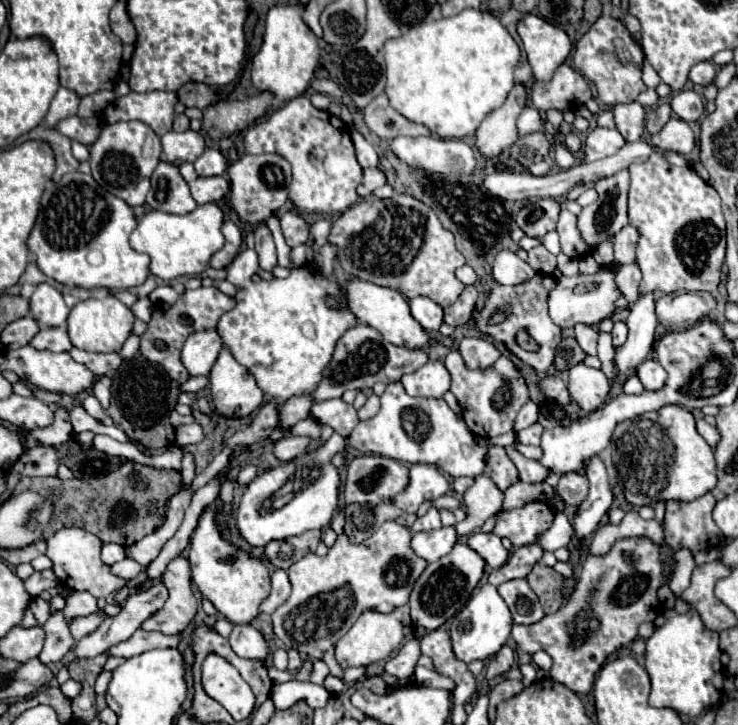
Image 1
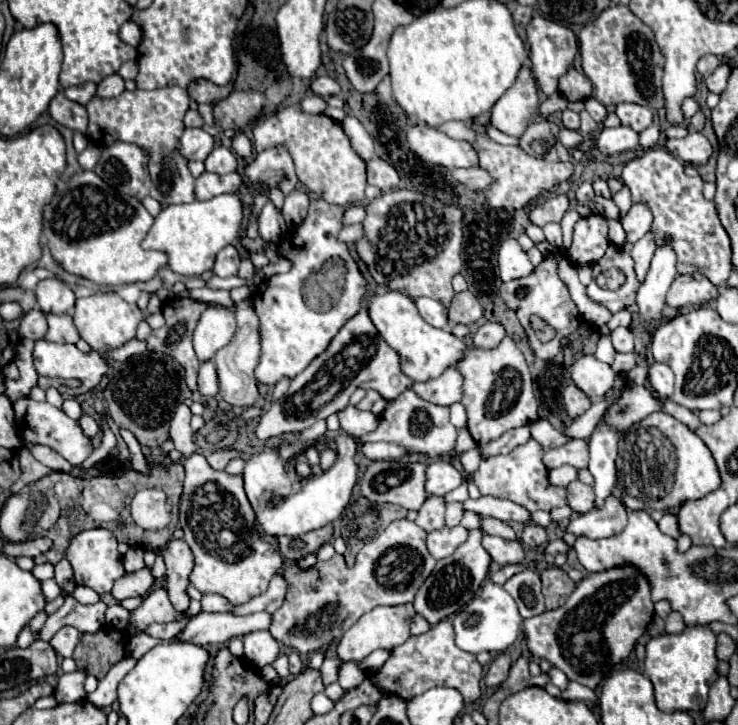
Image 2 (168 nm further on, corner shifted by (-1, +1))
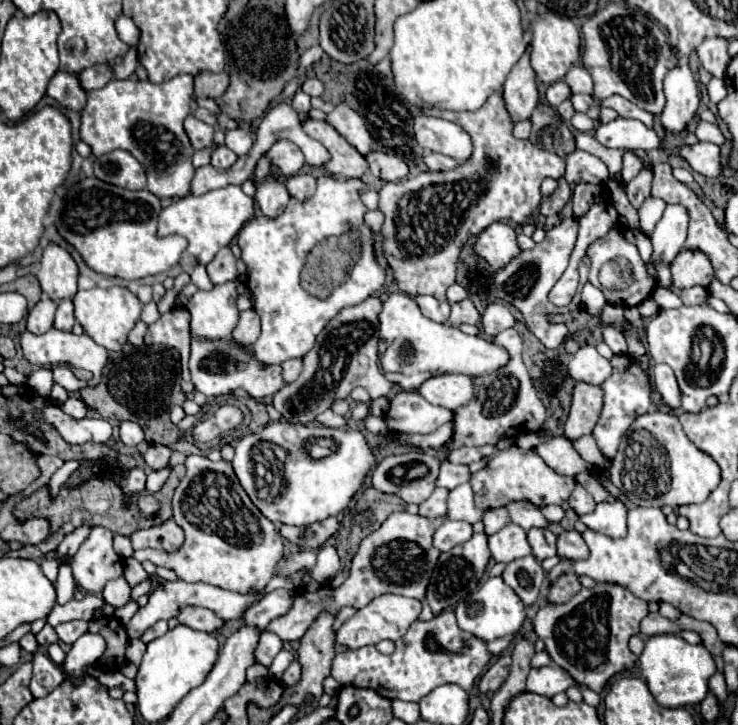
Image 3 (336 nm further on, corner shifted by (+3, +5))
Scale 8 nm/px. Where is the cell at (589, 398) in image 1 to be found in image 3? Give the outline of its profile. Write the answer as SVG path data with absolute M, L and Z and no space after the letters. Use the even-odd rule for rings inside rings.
M582 346L568 364L568 372L576 382L588 382L600 386L612 372L610 360L600 356L594 346Z

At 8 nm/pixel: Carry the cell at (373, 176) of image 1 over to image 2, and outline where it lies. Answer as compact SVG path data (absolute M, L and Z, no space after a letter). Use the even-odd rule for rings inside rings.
M372 158L366 166L368 166L368 184L378 186L380 190L392 190L398 186L400 176L394 170L394 166L390 166L388 162L380 158Z

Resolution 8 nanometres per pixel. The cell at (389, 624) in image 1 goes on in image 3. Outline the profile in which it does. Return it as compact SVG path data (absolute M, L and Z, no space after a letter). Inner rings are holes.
M382 594L374 598L368 606L360 608L352 618L348 618L340 630L336 632L336 642L346 646L346 648L362 648L368 644L378 644L380 640L398 640L406 634L410 624L420 616L422 612L422 602L406 596L396 596L396 594Z

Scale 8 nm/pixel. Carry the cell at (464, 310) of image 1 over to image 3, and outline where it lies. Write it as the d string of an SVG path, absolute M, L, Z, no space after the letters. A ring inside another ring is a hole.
M462 300L452 304L452 314L450 314L450 324L452 326L460 326L460 324L478 324L480 322L480 314L474 308L472 300Z

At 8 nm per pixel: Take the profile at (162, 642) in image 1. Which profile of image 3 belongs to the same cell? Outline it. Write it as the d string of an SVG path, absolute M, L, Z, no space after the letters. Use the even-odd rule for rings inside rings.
M278 588L270 594L266 594L256 606L248 608L248 612L244 614L242 620L246 624L254 624L260 630L264 630L270 620L274 620L278 616L284 616L292 608L292 598L294 598L294 590Z

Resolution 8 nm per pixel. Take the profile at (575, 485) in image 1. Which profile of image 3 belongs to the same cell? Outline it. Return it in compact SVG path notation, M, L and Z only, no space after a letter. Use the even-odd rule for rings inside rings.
M576 484L574 492L570 494L568 504L570 504L570 508L572 508L578 516L582 516L582 514L590 514L590 512L594 512L594 508L596 508L594 498L592 498L580 484Z

